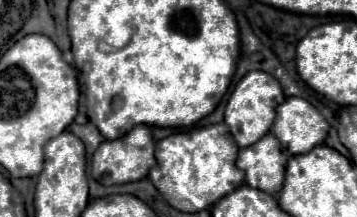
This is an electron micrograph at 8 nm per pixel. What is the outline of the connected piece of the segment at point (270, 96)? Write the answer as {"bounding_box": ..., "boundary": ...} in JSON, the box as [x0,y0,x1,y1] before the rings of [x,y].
{"bounding_box":[225,70,285,148],"boundary":[[[253,70],[249,74],[243,76],[243,80],[235,86],[233,94],[227,100],[227,108],[225,108],[225,124],[229,128],[229,132],[233,134],[235,142],[245,148],[255,144],[263,134],[269,132],[271,122],[275,118],[275,108],[285,100],[285,94],[279,86],[279,82],[263,72],[263,70]]]}

